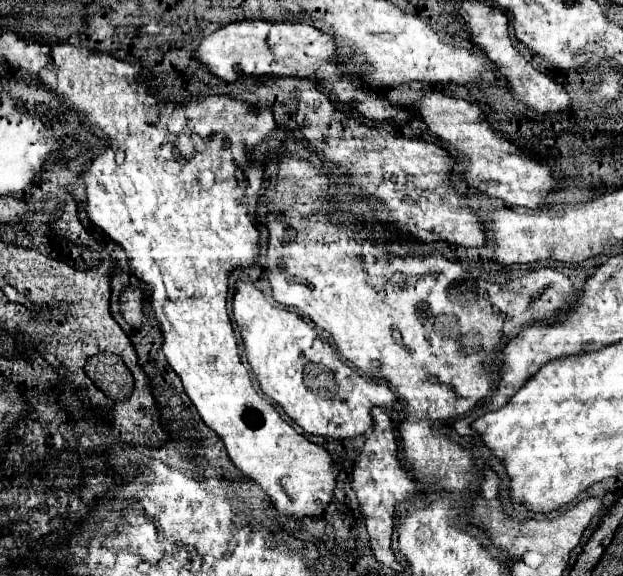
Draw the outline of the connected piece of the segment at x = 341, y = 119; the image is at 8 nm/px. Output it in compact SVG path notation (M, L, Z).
M317 90L301 94L297 124L303 136L313 142L327 160L347 170L353 184L389 206L393 216L399 218L399 232L413 234L423 242L445 240L467 248L487 244L481 218L467 206L451 182L455 160L441 146L393 136L383 126L367 126L335 108L333 100Z

